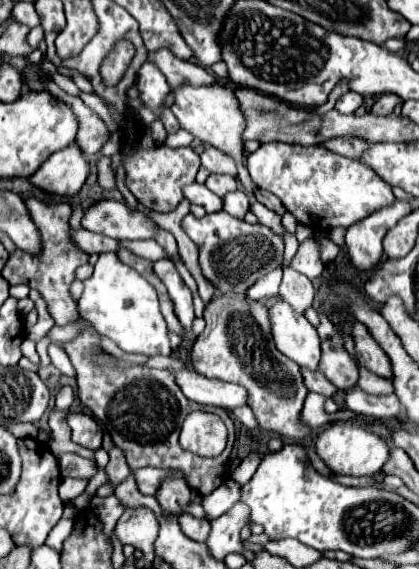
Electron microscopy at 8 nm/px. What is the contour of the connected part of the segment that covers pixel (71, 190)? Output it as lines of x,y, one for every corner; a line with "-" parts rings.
71,143
69,147
53,153
39,169
31,175
31,183
53,195
77,195
89,177
89,161
81,147

